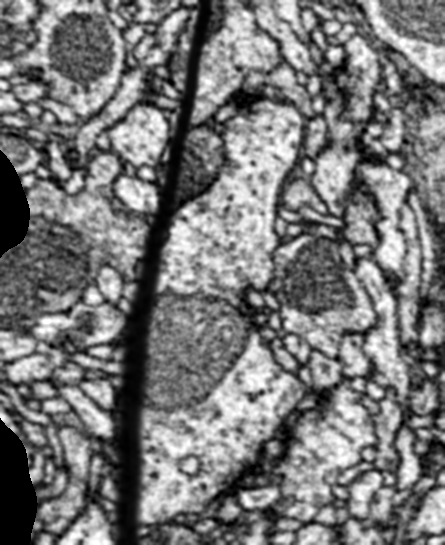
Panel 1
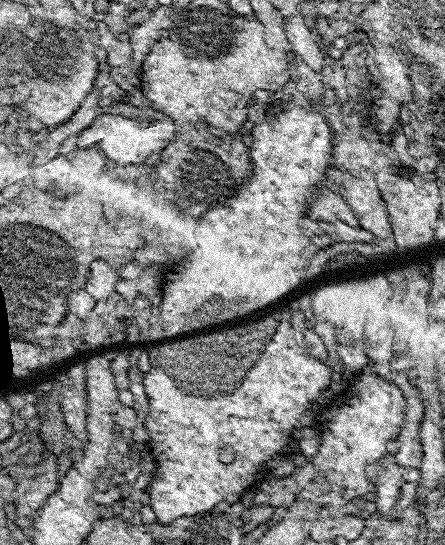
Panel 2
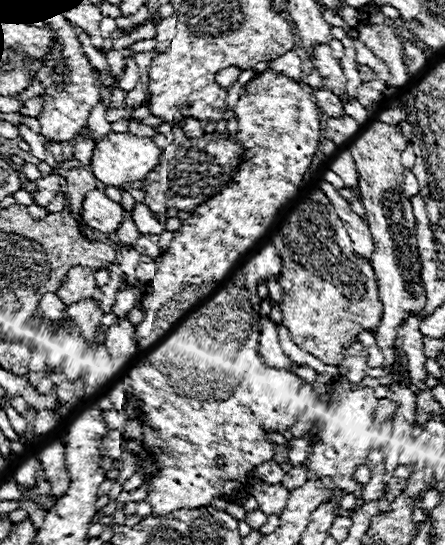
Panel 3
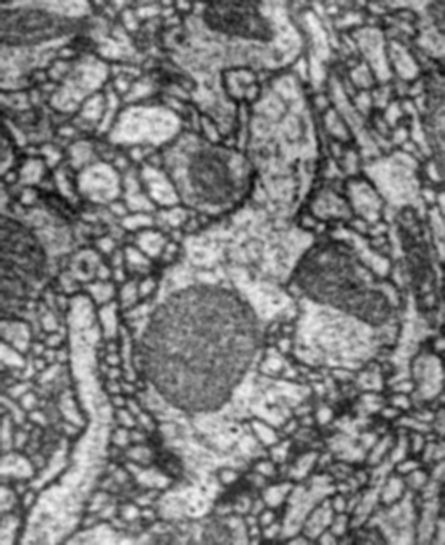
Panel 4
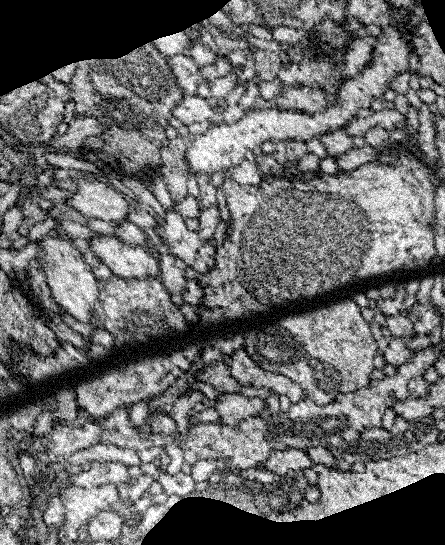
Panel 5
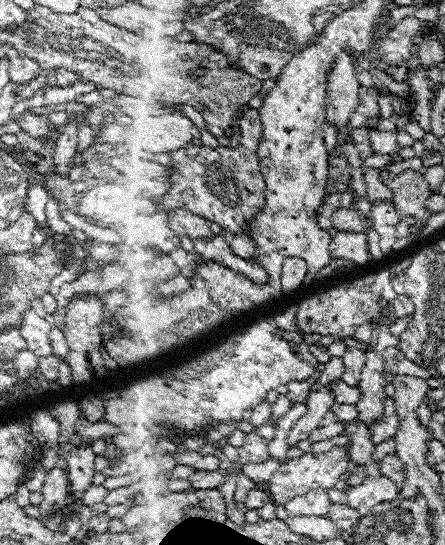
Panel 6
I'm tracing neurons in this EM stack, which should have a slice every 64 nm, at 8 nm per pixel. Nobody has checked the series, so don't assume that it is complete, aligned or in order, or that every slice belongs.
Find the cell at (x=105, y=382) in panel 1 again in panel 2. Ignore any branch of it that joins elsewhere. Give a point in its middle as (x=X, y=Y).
(x=77, y=375)

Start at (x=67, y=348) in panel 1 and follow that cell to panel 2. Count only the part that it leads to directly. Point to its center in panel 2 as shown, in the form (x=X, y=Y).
(x=104, y=322)

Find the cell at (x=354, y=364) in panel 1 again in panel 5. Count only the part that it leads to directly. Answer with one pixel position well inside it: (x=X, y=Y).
(x=398, y=353)

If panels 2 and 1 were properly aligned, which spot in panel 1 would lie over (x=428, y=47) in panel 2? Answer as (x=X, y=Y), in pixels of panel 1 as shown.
(x=404, y=36)

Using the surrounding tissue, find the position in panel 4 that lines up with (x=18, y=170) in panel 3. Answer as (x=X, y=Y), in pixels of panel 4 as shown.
(x=13, y=145)

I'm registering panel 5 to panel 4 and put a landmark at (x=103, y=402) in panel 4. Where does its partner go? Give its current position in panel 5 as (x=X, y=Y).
(x=305, y=131)

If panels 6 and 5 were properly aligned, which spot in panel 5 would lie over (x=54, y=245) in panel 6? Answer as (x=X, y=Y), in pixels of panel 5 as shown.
(x=115, y=152)

